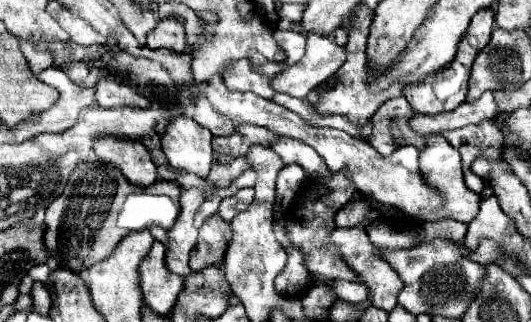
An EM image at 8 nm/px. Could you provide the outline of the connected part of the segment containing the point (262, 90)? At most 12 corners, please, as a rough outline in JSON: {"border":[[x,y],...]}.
{"border":[[249,60],[227,68],[225,86],[271,100],[271,80],[251,70]]}

